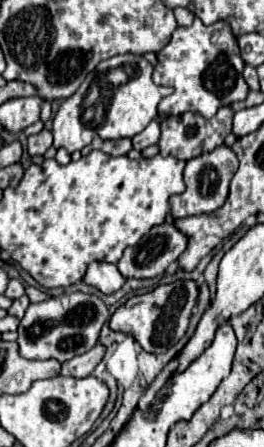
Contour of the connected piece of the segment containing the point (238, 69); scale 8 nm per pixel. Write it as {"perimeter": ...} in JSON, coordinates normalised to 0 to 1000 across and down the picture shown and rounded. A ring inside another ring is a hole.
{"perimeter":[[[750,38],[720,60],[674,60],[629,105],[598,114],[598,141],[576,163],[576,181],[591,190],[659,195],[659,208],[606,226],[598,253],[614,266],[644,257],[689,253],[750,253],[765,262],[803,262],[833,239],[864,239],[894,226],[924,226],[939,213],[939,190],[917,172],[924,136],[909,128],[909,110],[879,65],[856,47],[826,47],[811,56],[773,56]],[[803,74],[833,74],[818,96],[795,92]]]}

